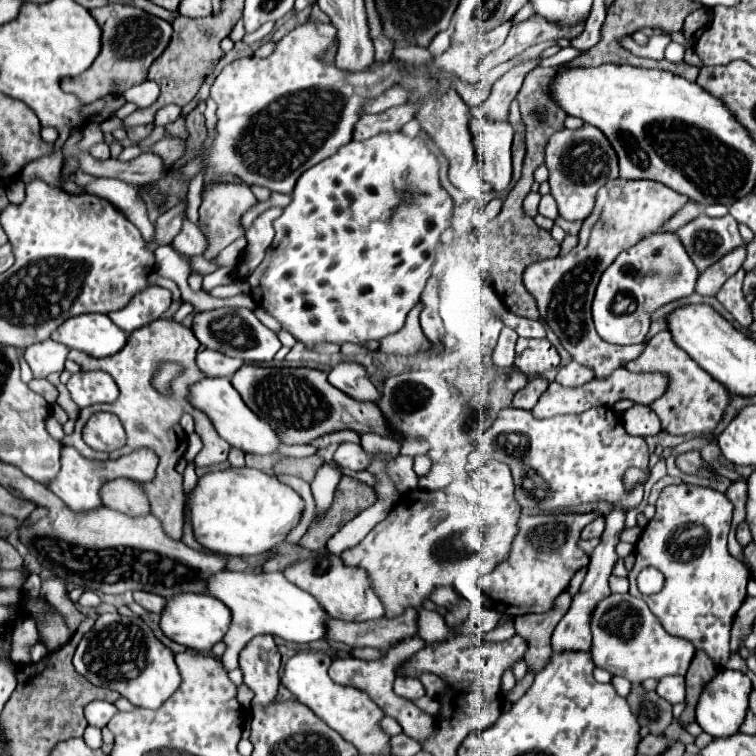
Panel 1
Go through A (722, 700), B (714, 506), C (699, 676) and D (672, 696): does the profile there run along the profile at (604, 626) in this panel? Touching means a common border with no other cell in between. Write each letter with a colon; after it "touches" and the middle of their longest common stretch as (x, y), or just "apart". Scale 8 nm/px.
A: apart
B: touches (660, 623)
C: touches (690, 662)
D: touches (672, 674)

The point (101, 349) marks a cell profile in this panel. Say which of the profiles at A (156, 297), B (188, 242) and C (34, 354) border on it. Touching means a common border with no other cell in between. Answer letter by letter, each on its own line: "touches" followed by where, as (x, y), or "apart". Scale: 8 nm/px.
A: touches (117, 325)
B: apart
C: touches (60, 342)

